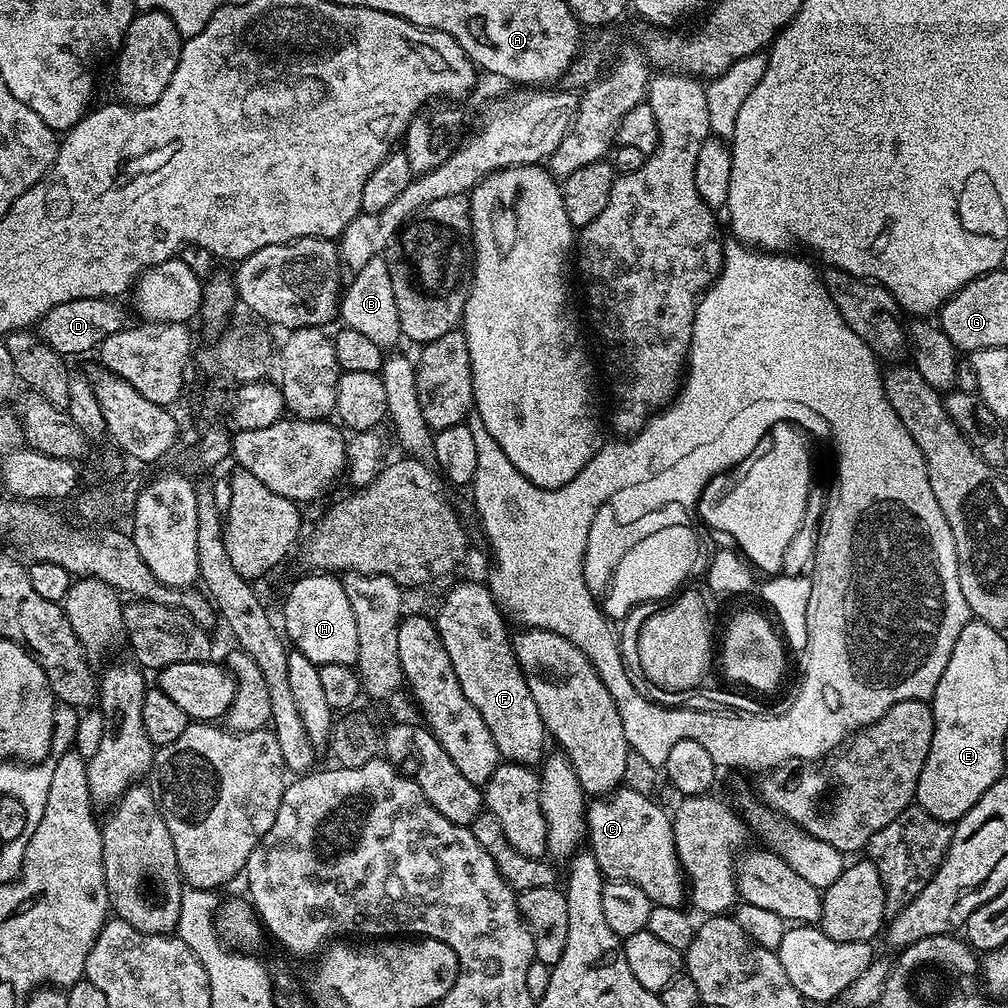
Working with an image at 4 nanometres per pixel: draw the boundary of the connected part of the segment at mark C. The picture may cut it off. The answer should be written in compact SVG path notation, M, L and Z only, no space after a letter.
M621 786L587 805L586 844L594 854L600 871L608 880L634 882L652 899L653 905L681 907L686 900L686 877L674 846L672 816L664 813L650 797L636 788Z

